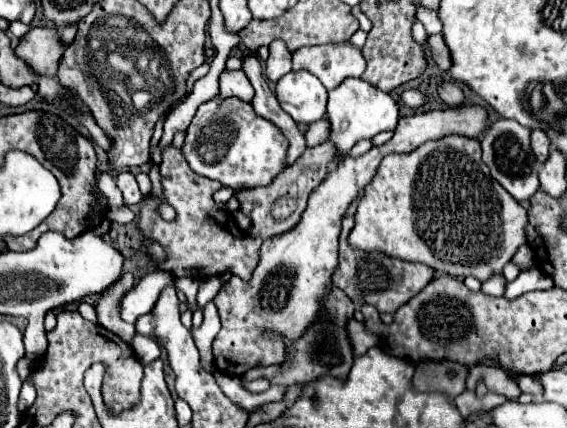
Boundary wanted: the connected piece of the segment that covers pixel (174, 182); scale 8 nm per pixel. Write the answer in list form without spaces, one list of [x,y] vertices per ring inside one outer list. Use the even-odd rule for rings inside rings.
[[[167,145],[163,149],[163,161],[159,165],[159,171],[163,195],[161,197],[147,195],[141,201],[137,229],[145,241],[161,243],[165,251],[165,263],[161,263],[161,269],[171,273],[175,279],[179,277],[207,279],[207,277],[221,277],[223,273],[249,279],[257,265],[261,239],[241,231],[233,215],[227,211],[227,205],[213,201],[213,193],[219,191],[223,185],[193,173],[185,163],[183,153],[173,145]],[[163,201],[177,211],[173,221],[165,221],[159,215],[159,205]]]

